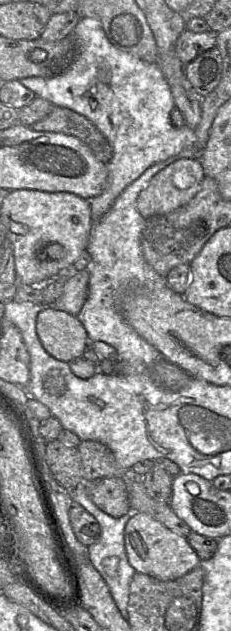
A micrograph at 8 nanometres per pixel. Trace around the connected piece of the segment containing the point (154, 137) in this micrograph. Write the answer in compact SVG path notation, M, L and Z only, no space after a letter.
M81 17L72 36L77 44L77 57L63 75L54 78L27 77L19 81L37 97L86 117L110 143L113 153L106 164L107 186L99 196L86 199L90 203L94 223L111 209L120 193L149 167L194 146L195 131L187 125L178 129L171 126L170 112L175 105L157 63L144 62L115 48L101 22L92 17Z

